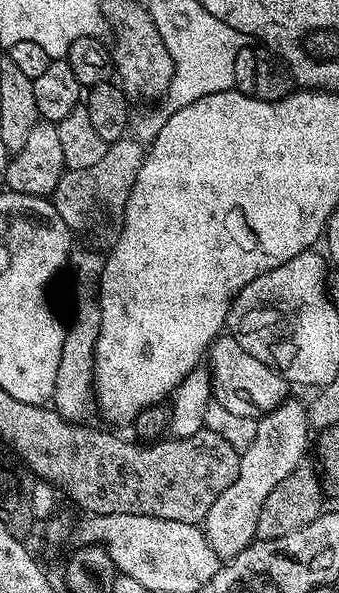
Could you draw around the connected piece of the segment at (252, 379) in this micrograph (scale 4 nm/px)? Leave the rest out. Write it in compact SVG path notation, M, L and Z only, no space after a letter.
M221 335L213 341L206 354L206 368L212 376L214 401L233 415L263 415L289 400L290 382L277 369L262 363L262 359L254 359L254 355L231 335Z

